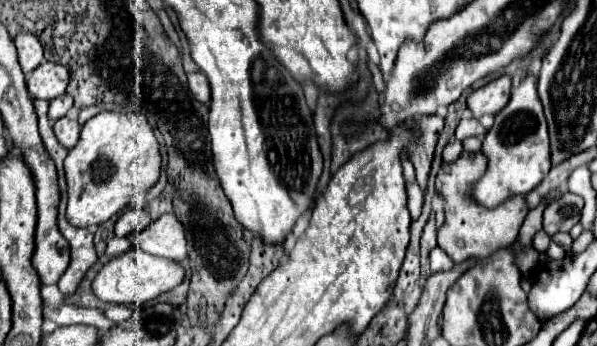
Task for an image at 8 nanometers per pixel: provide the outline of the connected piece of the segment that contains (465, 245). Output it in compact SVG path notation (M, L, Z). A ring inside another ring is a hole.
M463 152L458 161L450 165L442 163L442 169L438 171L438 177L436 177L436 189L442 191L446 199L444 203L446 221L438 229L438 247L442 247L454 263L462 263L466 259L486 259L494 251L506 249L508 245L512 245L528 213L528 205L522 195L514 195L494 209L486 209L472 199L470 189L474 181L482 177L484 169L487 169L486 163L487 158L481 152L473 154L472 159L471 156L466 158L466 152Z

